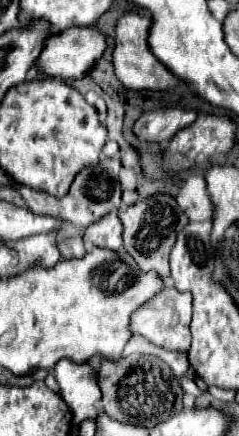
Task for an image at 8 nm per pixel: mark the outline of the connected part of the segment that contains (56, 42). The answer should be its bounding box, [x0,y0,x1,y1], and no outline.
[34,27,106,81]

